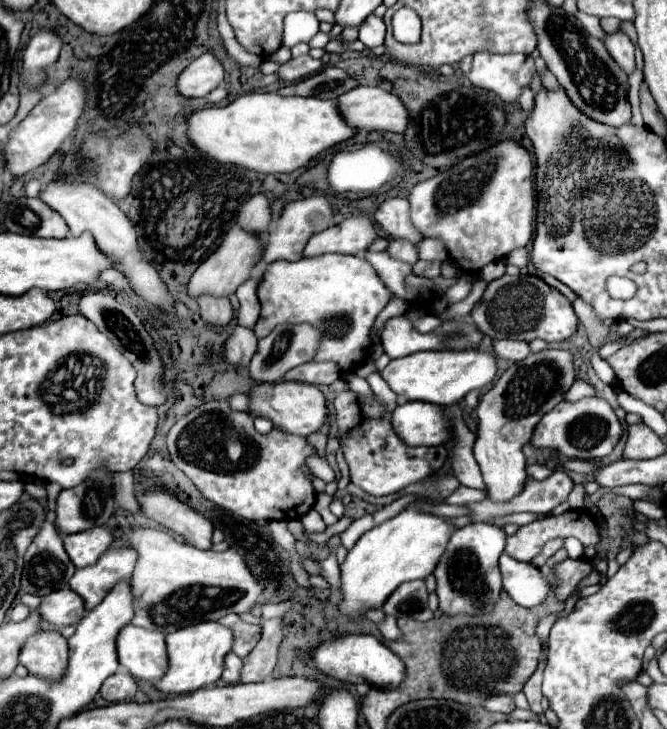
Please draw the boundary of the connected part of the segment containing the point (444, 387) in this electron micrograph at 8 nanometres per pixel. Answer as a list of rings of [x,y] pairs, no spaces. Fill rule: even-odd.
[[[441,350],[441,352],[415,352],[405,358],[391,360],[385,370],[381,370],[383,380],[391,390],[405,400],[423,400],[441,406],[457,404],[467,392],[475,388],[485,388],[495,378],[497,366],[495,356],[481,350]]]

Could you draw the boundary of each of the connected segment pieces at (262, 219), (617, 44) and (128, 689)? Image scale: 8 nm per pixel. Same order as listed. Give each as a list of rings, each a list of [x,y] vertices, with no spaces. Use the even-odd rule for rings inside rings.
[[[253,194],[243,208],[239,210],[237,222],[251,232],[259,232],[259,234],[267,234],[267,226],[271,220],[271,208],[269,208],[269,200],[265,194]]]
[[[611,32],[611,34],[605,34],[603,44],[607,46],[607,50],[615,58],[615,62],[619,62],[619,66],[623,66],[623,70],[627,74],[631,74],[635,68],[635,46],[633,46],[633,42],[623,32]]]
[[[119,670],[117,674],[109,676],[103,686],[101,686],[101,696],[107,700],[107,702],[123,702],[123,700],[131,700],[137,692],[137,682],[135,678],[125,672],[125,670]]]

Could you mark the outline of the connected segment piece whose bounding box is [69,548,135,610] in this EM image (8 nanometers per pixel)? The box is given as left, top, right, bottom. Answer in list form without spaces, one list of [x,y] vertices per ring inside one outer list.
[[[109,548],[97,560],[97,566],[77,570],[69,586],[83,598],[85,610],[91,610],[109,594],[109,590],[113,590],[119,582],[131,576],[133,566],[135,566],[133,550],[111,550]]]

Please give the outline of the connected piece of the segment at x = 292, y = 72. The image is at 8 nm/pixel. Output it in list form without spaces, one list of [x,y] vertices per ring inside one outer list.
[[[309,54],[307,56],[299,56],[299,58],[291,58],[289,62],[281,64],[277,74],[283,82],[297,82],[297,80],[303,80],[307,78],[309,74],[315,74],[321,70],[321,60],[315,60],[311,58]]]

